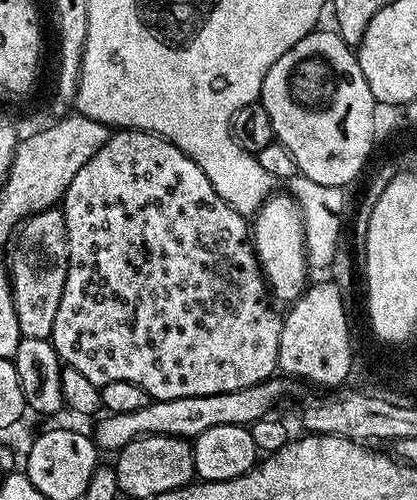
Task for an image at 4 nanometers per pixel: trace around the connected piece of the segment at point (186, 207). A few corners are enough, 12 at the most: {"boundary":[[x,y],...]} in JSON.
{"boundary":[[150,131],[60,210],[50,339],[99,389],[278,371],[251,224]]}

